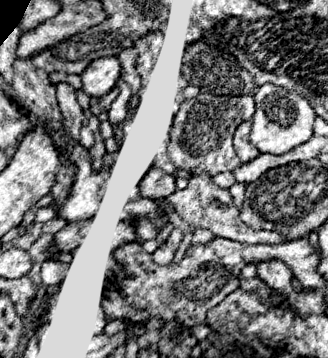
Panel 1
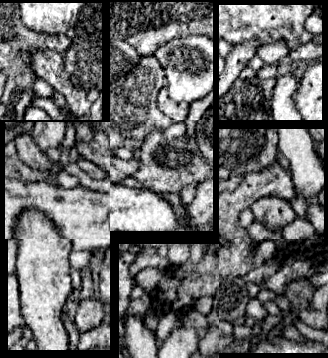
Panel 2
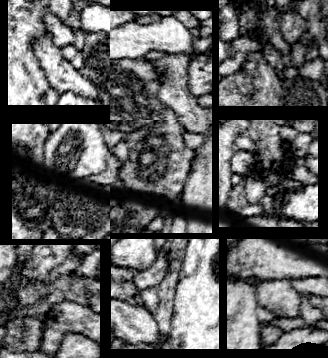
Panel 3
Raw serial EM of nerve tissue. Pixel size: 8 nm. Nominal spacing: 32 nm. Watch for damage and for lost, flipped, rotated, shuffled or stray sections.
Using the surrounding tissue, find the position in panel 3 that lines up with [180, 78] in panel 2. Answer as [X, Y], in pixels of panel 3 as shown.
[82, 166]

